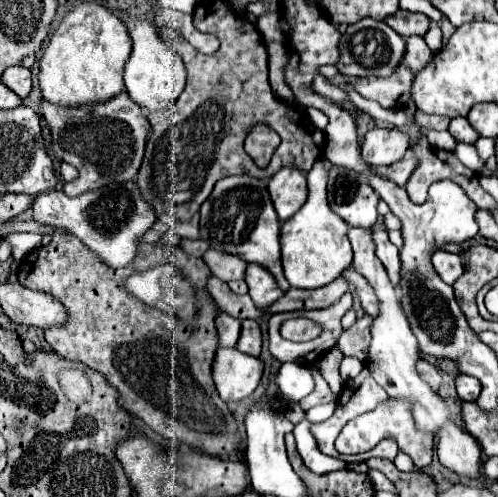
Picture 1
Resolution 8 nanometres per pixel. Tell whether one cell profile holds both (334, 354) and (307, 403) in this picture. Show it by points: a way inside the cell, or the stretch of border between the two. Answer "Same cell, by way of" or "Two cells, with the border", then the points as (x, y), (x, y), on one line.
Two cells, with the border (317, 364), (317, 367), (321, 370), (321, 375), (329, 384), (330, 390), (336, 398)

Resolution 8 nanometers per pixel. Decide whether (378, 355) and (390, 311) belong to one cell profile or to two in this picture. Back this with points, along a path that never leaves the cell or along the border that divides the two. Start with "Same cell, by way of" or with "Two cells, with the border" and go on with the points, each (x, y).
Same cell, by way of (382, 356)

